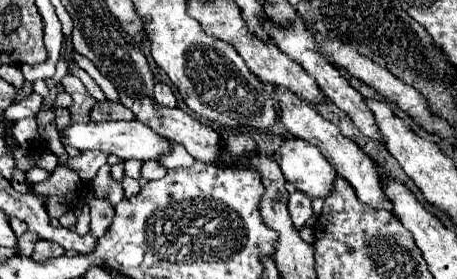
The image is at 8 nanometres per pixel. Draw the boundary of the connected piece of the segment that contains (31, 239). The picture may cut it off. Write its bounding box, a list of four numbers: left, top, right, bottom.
[18,231,40,257]

